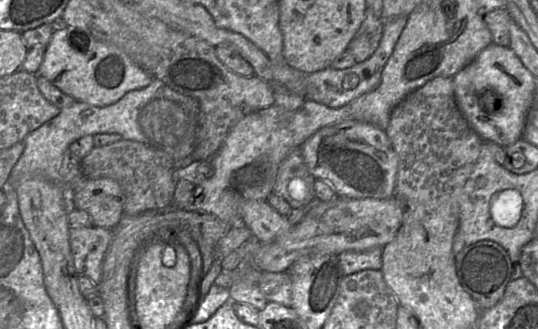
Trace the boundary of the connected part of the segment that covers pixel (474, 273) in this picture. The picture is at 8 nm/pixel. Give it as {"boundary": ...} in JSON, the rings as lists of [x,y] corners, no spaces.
{"boundary":[[[482,240],[466,245],[454,255],[458,280],[480,310],[490,308],[503,297],[507,284],[512,280],[514,264],[507,251],[498,243]]]}

